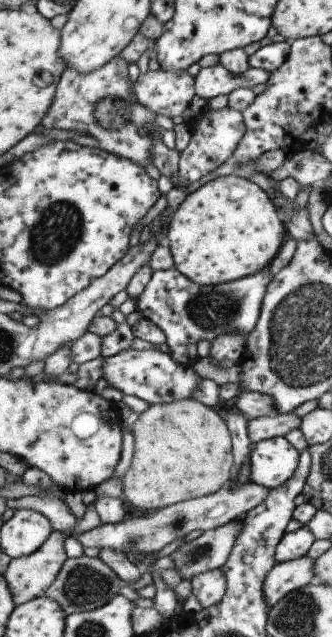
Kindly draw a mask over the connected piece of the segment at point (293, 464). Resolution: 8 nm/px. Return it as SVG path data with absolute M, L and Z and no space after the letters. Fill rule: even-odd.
M286 437L260 441L251 453L252 482L270 490L289 482L301 460L301 453Z

